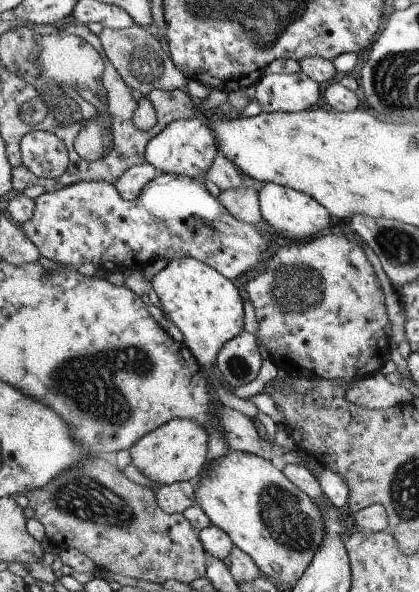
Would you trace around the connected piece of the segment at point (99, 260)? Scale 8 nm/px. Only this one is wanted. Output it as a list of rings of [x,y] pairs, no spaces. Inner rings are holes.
[[[156,174],[130,202],[122,200],[113,185],[104,181],[76,182],[60,190],[42,193],[33,202],[32,218],[18,226],[36,245],[40,255],[65,267],[73,265],[73,268],[77,268],[90,262],[106,274],[115,271],[122,273],[124,270],[142,271],[158,258],[172,261],[186,256],[211,266],[228,280],[234,280],[261,266],[274,247],[256,226],[230,216],[220,201],[206,190],[203,181],[182,175]]]

